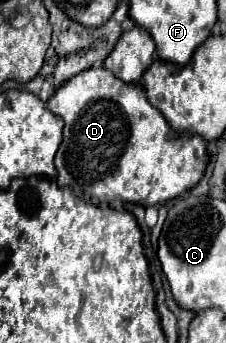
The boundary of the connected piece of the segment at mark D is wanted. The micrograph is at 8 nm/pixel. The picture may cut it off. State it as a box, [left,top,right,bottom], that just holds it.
[47,68,205,206]

